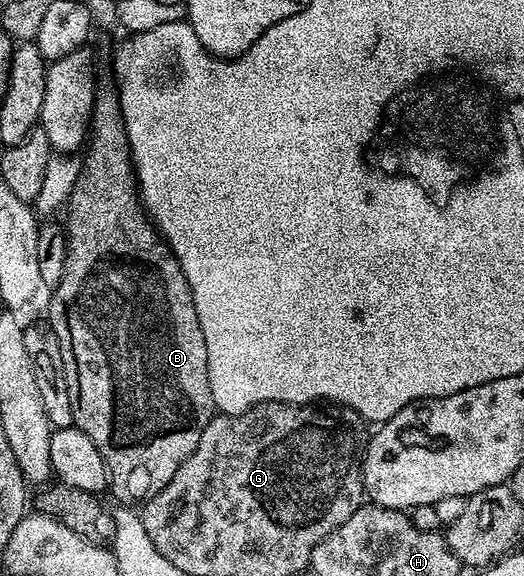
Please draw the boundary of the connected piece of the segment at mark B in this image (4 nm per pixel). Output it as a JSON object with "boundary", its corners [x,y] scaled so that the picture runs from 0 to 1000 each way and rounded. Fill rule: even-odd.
{"boundary":[[[176,194],[176,210],[172,214],[172,238],[164,247],[164,262],[168,269],[156,274],[156,286],[153,292],[153,304],[145,309],[145,325],[137,328],[134,345],[126,354],[126,366],[130,365],[130,443],[122,448],[122,467],[113,470],[111,488],[105,491],[103,502],[99,503],[99,528],[107,533],[107,559],[109,568],[130,564],[130,583],[137,597],[134,604],[124,604],[118,611],[118,632],[126,639],[126,667],[134,674],[134,708],[137,710],[137,738],[147,740],[156,750],[164,750],[164,757],[172,757],[172,764],[179,764],[179,778],[187,778],[187,785],[195,785],[195,799],[202,806],[206,814],[206,835],[210,839],[210,858],[216,858],[223,866],[219,868],[229,875],[273,875],[282,870],[284,865],[292,865],[302,854],[309,854],[324,833],[332,833],[332,819],[340,819],[340,813],[347,813],[347,806],[361,795],[370,785],[370,778],[378,778],[378,764],[385,764],[385,750],[393,750],[393,736],[401,736],[401,729],[408,722],[412,703],[405,693],[405,682],[401,681],[401,653],[397,651],[397,627],[393,625],[393,583],[385,583],[385,563],[378,563],[378,542],[370,535],[370,514],[363,507],[363,493],[355,486],[355,479],[347,472],[344,455],[323,434],[319,420],[305,411],[305,401],[298,398],[296,391],[286,384],[284,373],[279,370],[269,349],[267,332],[263,328],[263,318],[260,313],[260,299],[252,285],[252,259],[244,248],[244,238],[240,236],[240,222],[237,220],[237,203],[225,201],[225,215],[187,215],[187,194]],[[115,490],[137,490],[130,493],[130,510],[122,510],[122,500]]]}

